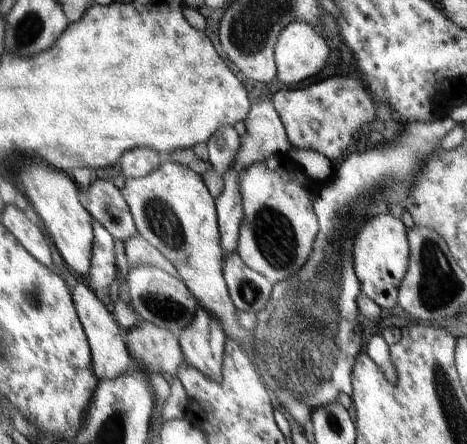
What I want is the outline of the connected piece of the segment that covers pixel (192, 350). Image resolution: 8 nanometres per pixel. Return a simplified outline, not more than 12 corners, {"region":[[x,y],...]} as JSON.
{"region":[[198,306],[176,340],[184,364],[221,381],[227,340]]}

